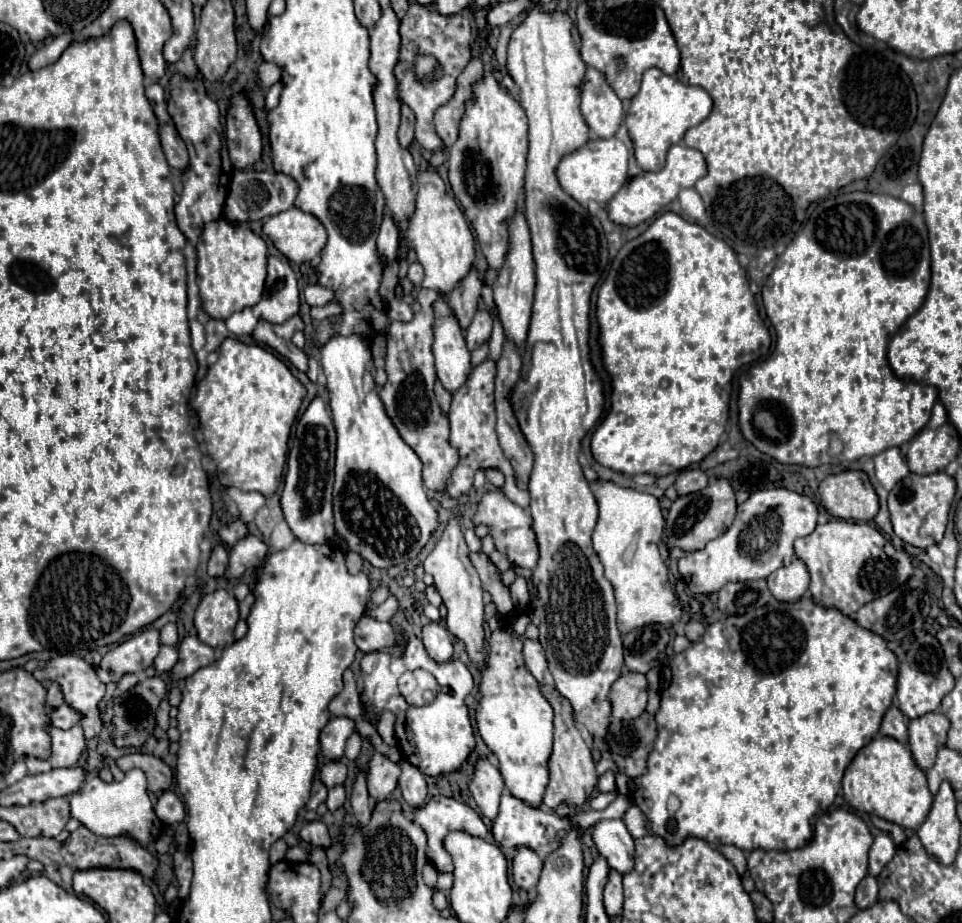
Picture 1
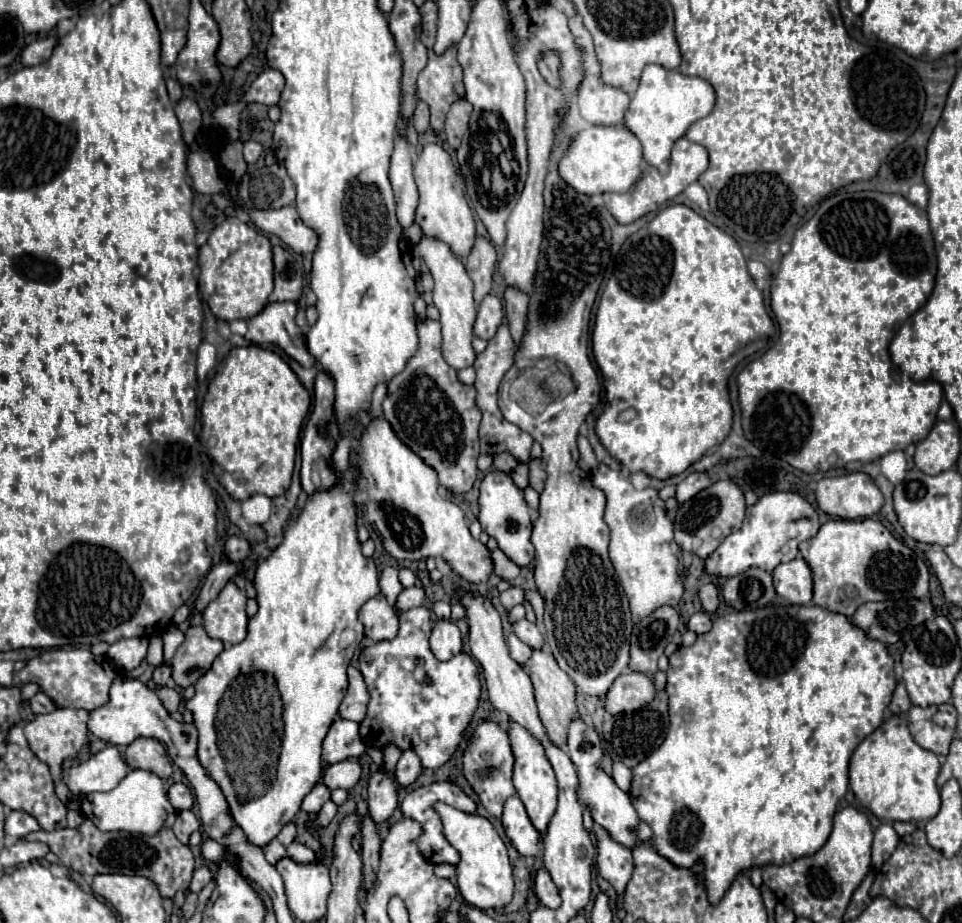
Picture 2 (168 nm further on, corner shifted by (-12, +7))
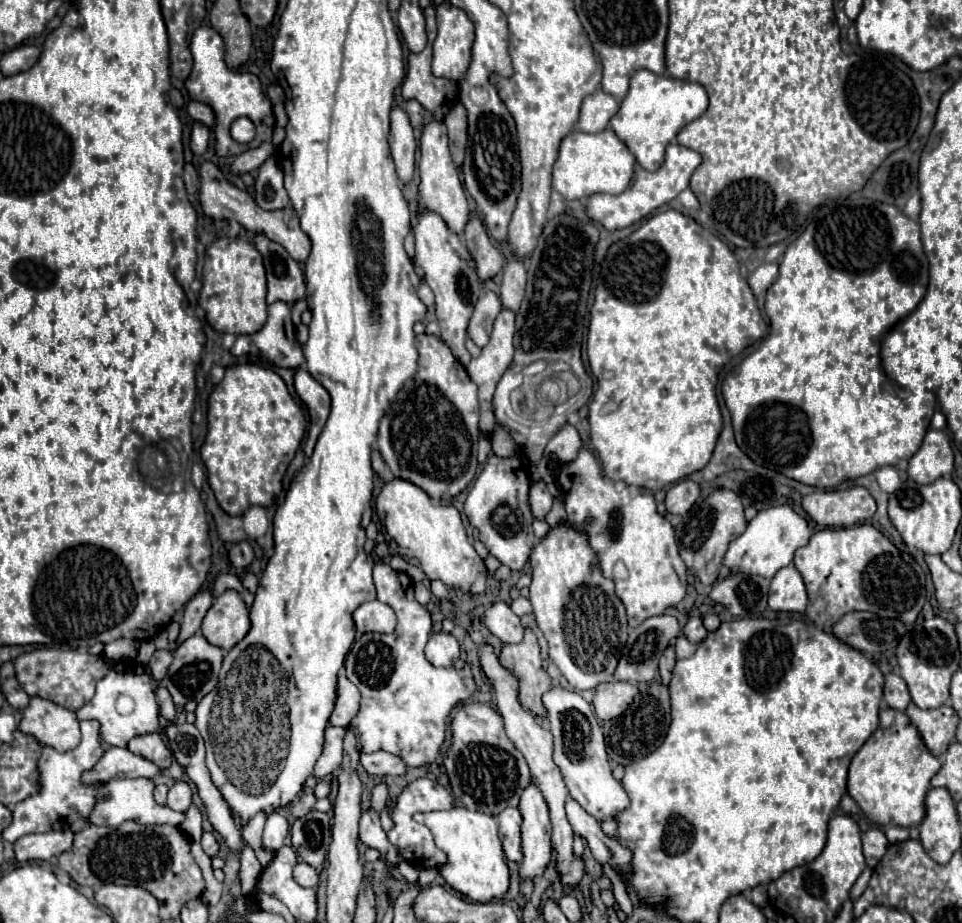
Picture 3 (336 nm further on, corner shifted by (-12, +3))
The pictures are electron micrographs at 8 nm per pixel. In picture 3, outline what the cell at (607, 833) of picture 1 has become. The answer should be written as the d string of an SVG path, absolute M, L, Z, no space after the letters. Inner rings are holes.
M555 685L551 691L543 695L543 705L551 721L551 733L555 737L553 759L563 773L571 797L599 821L607 817L617 819L619 813L629 809L629 797L621 787L621 781L617 781L611 775L603 731L597 723L593 707L579 693L567 691L559 685Z

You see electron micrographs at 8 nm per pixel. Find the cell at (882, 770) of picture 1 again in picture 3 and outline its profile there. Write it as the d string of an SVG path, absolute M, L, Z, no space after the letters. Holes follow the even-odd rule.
M883 707L877 731L851 759L847 793L871 821L879 825L913 827L925 819L925 797L939 769L939 759L927 751L909 717L903 711Z

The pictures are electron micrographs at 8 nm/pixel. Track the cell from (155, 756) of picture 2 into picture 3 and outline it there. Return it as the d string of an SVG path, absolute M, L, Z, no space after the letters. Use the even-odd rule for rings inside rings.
M149 733L149 735L139 735L139 737L133 737L129 741L129 751L155 763L161 771L165 771L171 761L173 761L173 755L171 751L167 749L165 745L165 739L157 733Z

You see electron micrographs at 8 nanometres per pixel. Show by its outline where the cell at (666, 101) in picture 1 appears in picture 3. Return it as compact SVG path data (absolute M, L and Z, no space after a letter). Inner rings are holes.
M639 69L629 83L629 93L621 101L619 113L611 119L611 127L617 137L633 151L637 163L647 171L657 171L665 161L665 147L677 137L677 133L699 119L709 107L707 91L699 83L673 79L669 75L655 75L647 69Z

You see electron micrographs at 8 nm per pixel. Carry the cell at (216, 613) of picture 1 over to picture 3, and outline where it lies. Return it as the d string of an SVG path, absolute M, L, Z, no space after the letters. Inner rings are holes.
M237 591L219 595L203 619L203 635L209 643L229 651L249 631L249 611Z

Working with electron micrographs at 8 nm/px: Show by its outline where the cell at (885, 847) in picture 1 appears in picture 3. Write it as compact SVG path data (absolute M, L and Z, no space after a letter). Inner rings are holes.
M869 829L863 833L863 855L867 859L867 867L875 869L875 865L881 861L889 847L889 841L881 829Z

